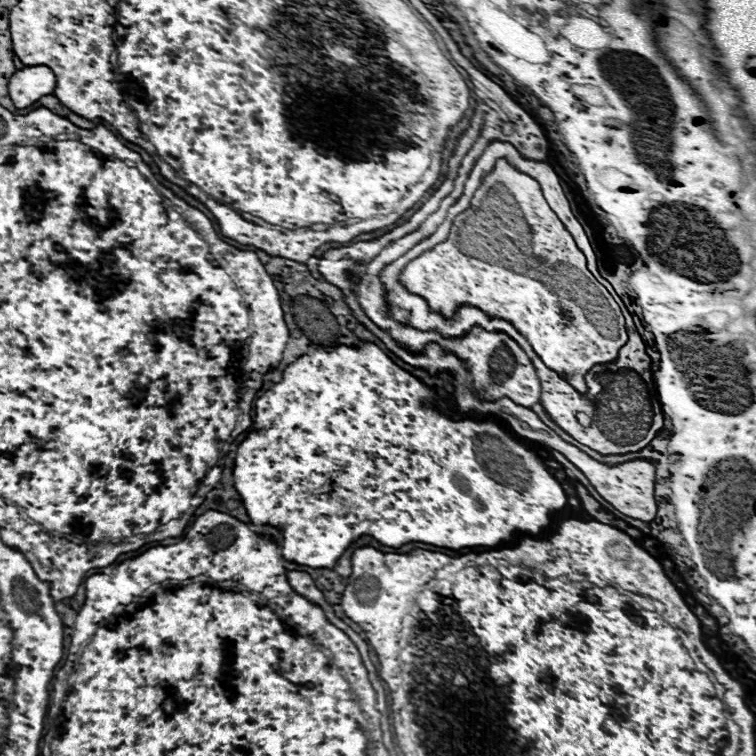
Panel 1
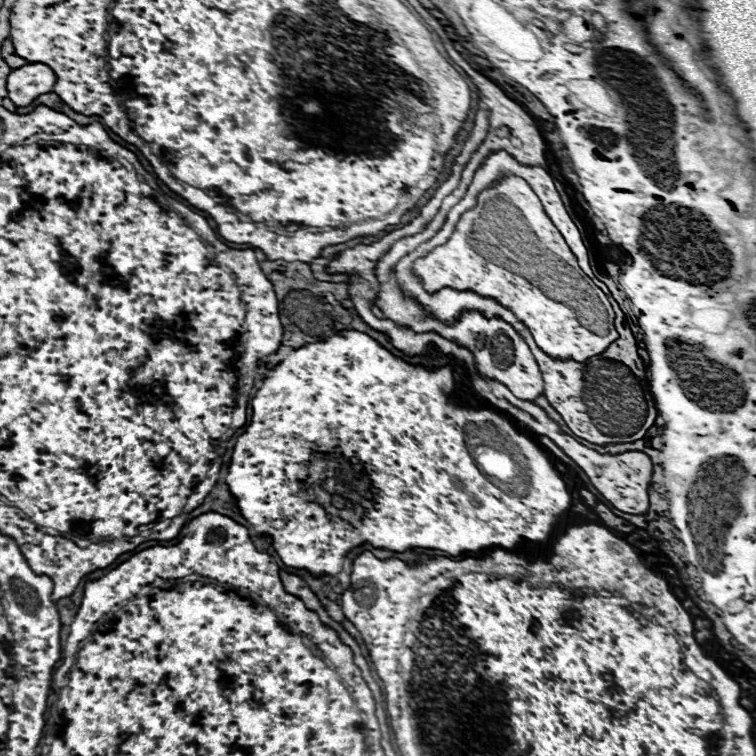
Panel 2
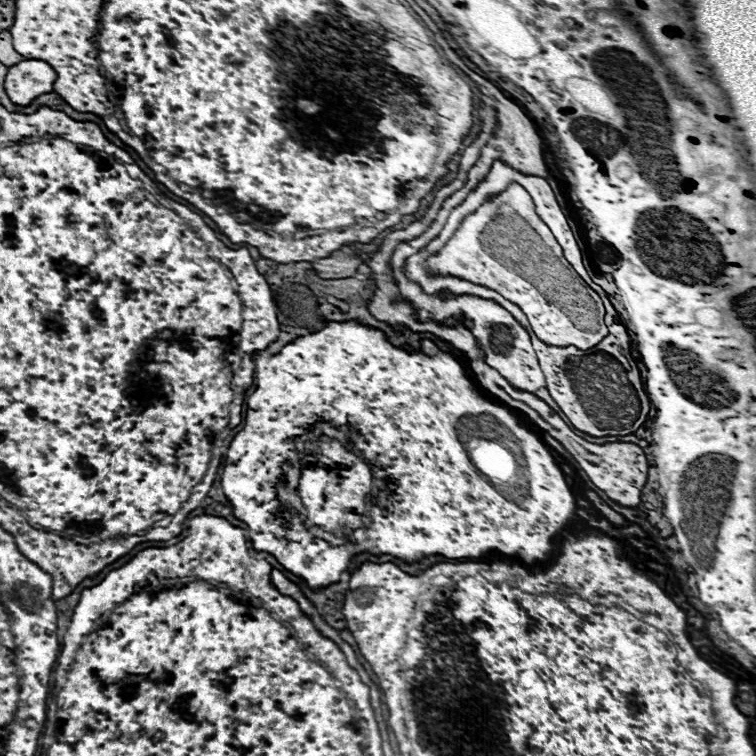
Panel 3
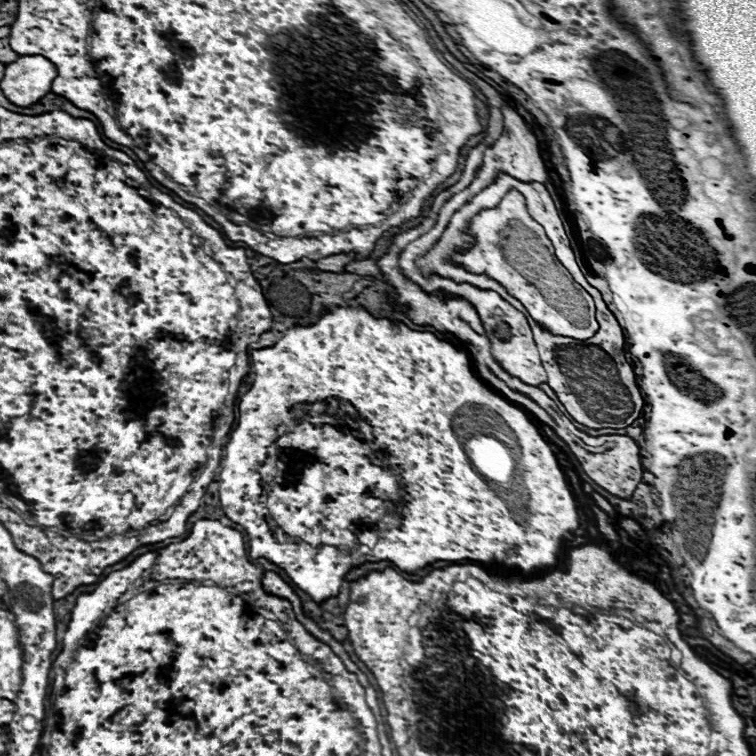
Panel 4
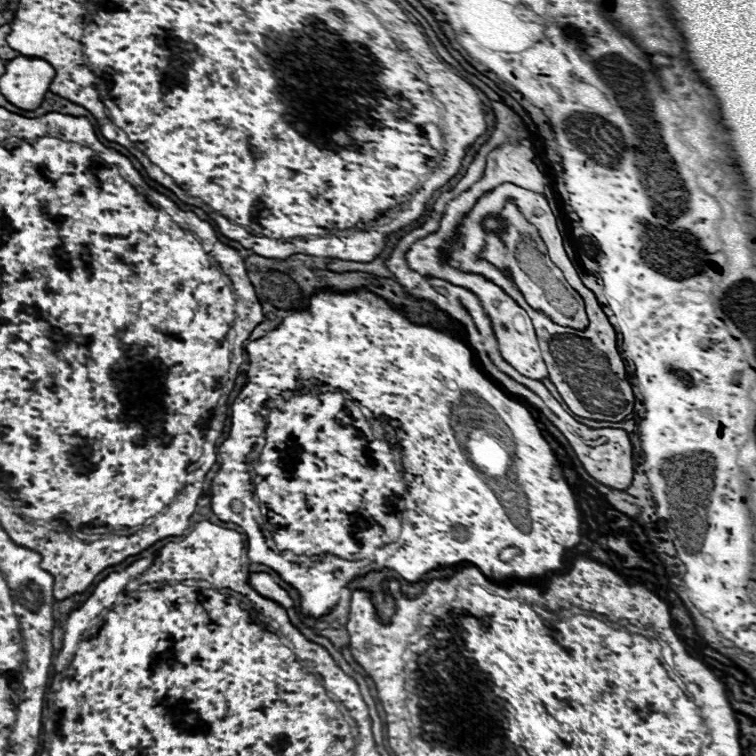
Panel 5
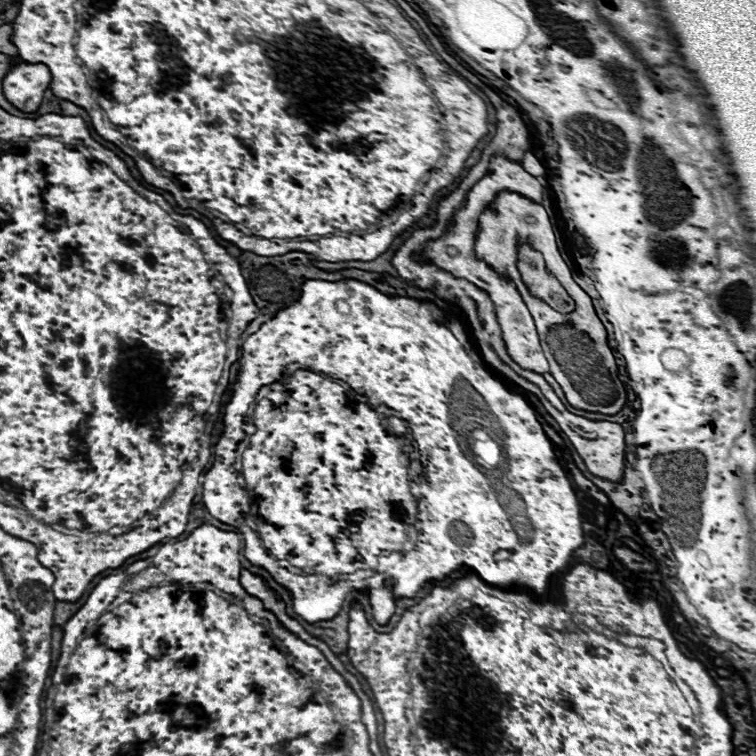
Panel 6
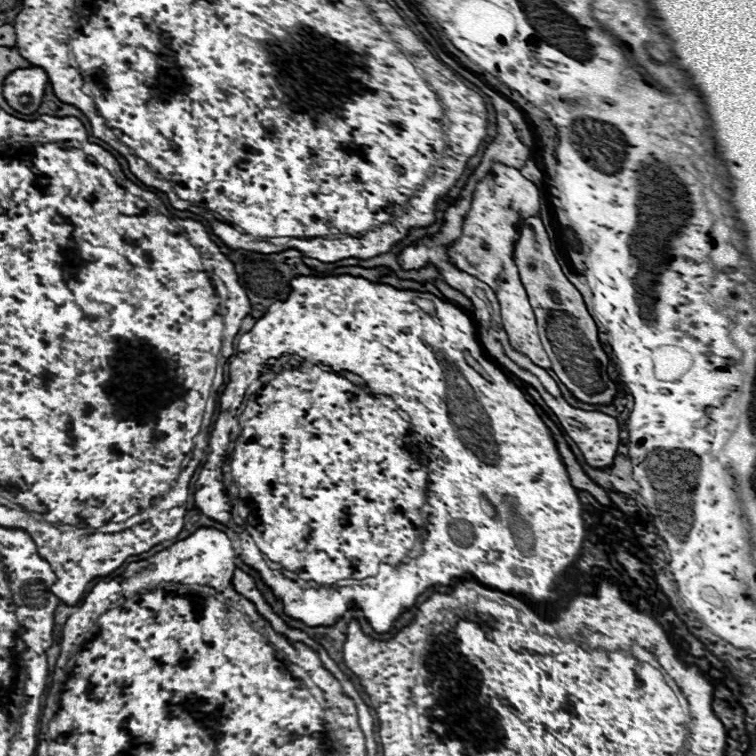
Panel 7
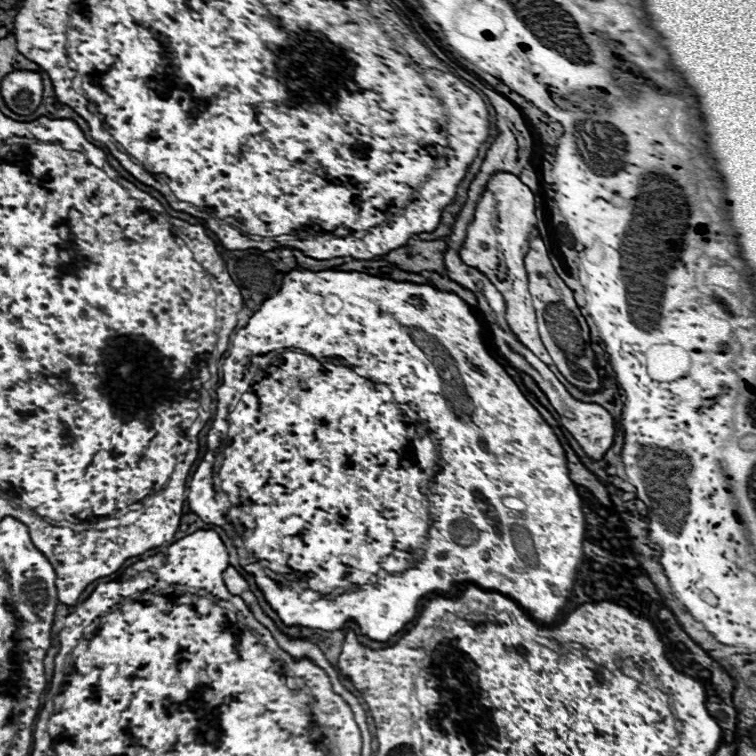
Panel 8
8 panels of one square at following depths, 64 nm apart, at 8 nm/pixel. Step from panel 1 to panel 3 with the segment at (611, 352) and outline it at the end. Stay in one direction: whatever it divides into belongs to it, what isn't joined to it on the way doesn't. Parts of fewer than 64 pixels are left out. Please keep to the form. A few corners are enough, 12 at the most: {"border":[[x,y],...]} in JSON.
{"border":[[520,184],[466,216],[432,272],[494,288],[548,344],[590,350],[528,282],[570,268]]}

